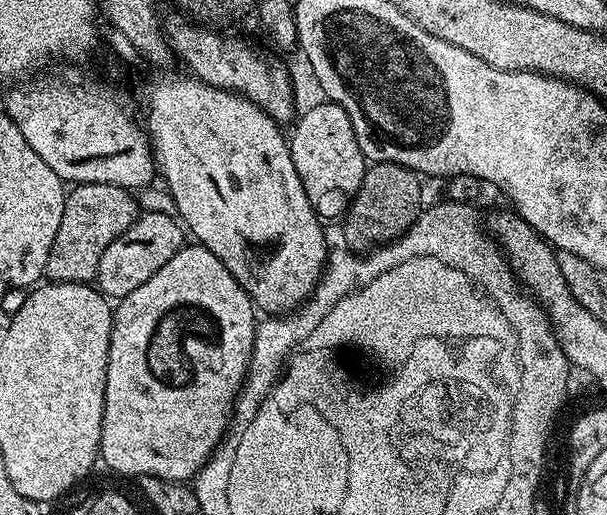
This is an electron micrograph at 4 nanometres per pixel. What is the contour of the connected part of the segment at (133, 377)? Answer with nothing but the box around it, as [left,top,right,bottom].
[99,245,257,481]

